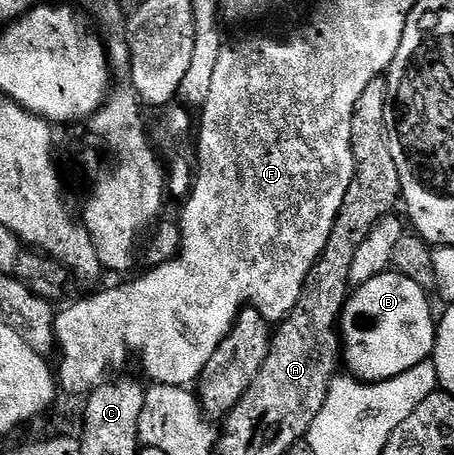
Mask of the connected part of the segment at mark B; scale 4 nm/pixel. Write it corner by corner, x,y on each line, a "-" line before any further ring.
393,271
376,275
368,283
357,286
346,299
340,322
340,341
344,346
344,365
358,380
364,382
387,381
404,371
412,371
416,363
427,360
434,351
436,313
430,310
427,290
422,289
412,279

